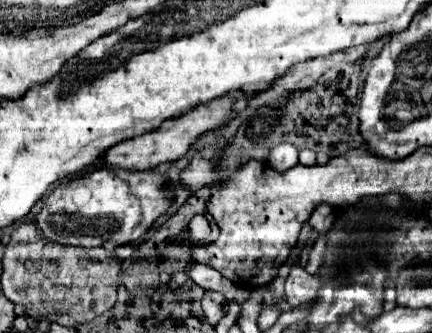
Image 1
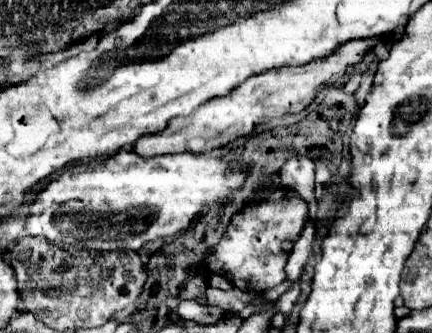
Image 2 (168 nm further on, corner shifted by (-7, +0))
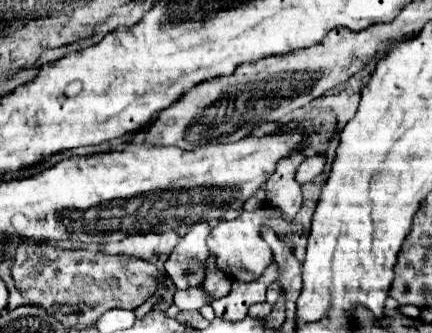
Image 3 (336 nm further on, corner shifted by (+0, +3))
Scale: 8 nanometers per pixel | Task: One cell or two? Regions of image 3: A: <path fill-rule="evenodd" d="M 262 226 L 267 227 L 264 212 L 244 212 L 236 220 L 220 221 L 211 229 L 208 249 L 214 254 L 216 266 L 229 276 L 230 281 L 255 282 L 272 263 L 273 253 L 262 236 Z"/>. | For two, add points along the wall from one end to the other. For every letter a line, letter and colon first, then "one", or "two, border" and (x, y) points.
A: one

